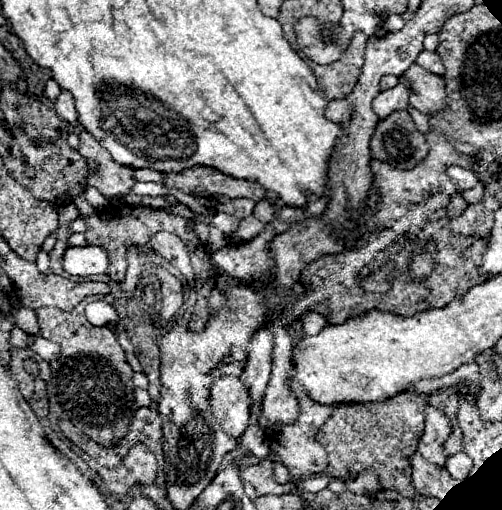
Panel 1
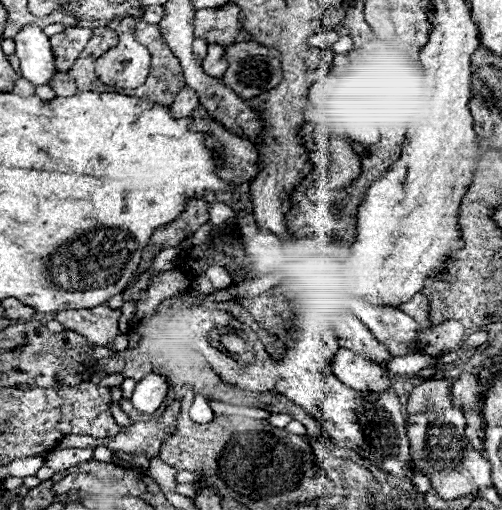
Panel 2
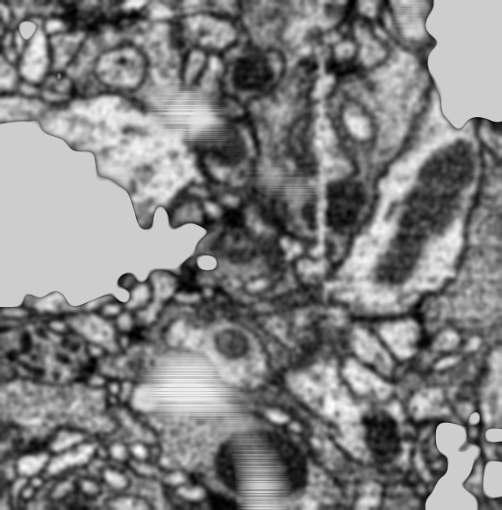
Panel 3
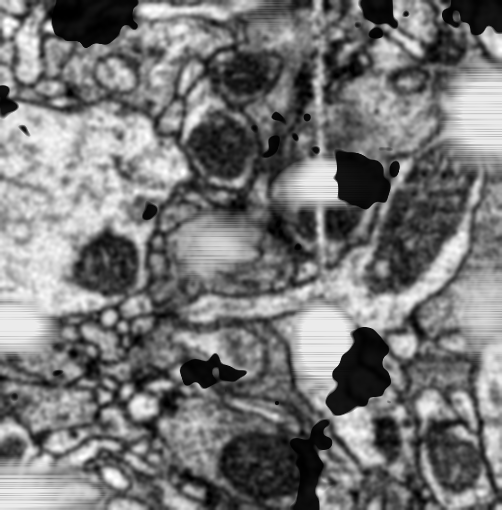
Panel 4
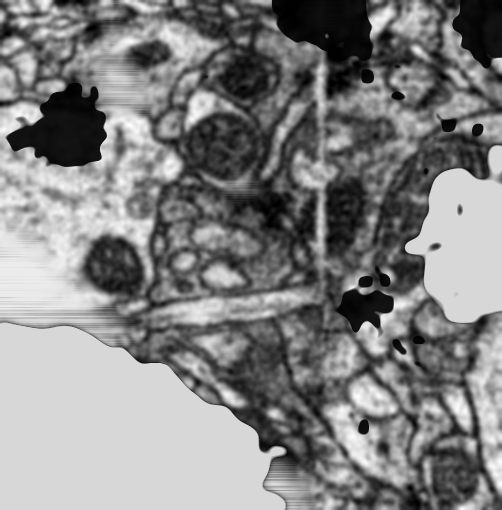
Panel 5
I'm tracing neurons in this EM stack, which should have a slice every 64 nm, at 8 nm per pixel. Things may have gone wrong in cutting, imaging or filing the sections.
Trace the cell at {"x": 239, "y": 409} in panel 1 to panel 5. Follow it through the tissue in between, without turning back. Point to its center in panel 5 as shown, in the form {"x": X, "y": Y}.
{"x": 365, "y": 393}

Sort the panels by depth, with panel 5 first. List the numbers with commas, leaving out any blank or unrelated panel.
5, 4, 3, 2, 1

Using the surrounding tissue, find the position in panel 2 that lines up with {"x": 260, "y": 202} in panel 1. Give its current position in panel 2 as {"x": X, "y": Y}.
{"x": 215, "y": 215}

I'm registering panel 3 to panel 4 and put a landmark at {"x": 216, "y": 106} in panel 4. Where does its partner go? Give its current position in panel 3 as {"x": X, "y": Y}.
{"x": 218, "y": 106}

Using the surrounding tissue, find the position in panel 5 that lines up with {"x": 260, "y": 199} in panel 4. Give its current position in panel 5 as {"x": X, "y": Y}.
{"x": 261, "y": 199}

